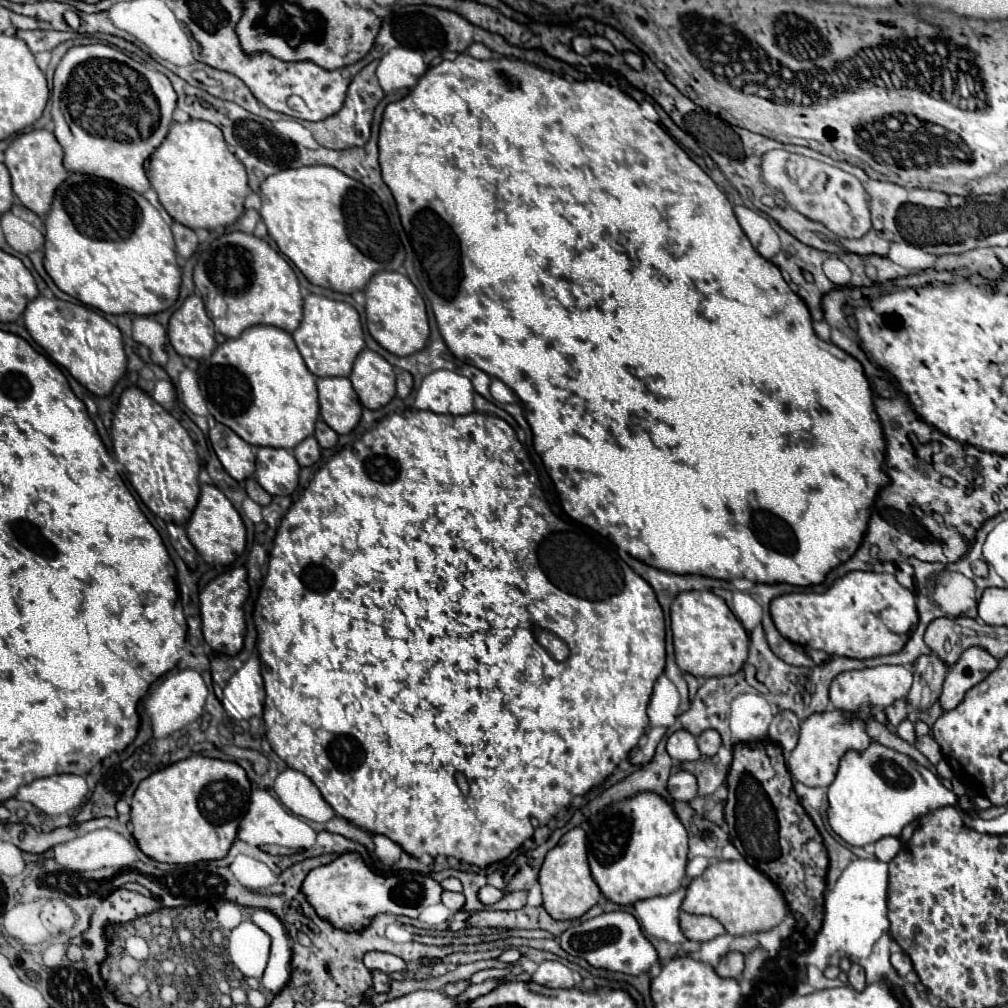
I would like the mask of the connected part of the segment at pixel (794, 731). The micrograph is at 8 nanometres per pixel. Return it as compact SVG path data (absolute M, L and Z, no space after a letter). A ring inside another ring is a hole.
M789 710L779 712L773 718L773 722L771 722L769 738L777 746L781 746L781 750L785 754L789 754L797 746L797 738L799 738L799 718L793 712L789 712Z

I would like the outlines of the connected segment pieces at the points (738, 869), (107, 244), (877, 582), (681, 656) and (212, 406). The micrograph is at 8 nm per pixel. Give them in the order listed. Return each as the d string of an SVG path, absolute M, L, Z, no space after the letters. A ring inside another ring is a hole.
M717 860L709 864L701 876L689 882L681 908L689 914L713 916L725 926L729 934L745 936L777 926L785 918L787 904L779 888L769 878L765 878L765 874L749 866L745 860Z
M71 172L67 176L67 180L57 188L55 198L53 198L53 206L51 212L45 220L45 270L47 274L53 278L53 282L59 286L59 290L63 290L65 294L77 298L79 302L93 306L105 314L139 314L139 316L149 316L149 314L157 314L163 312L167 308L171 308L179 296L179 288L181 284L181 268L177 264L177 252L175 252L175 242L173 242L173 234L169 224L161 218L159 210L153 208L141 194L121 188L119 184L111 182L111 180L103 180L91 174L77 174Z
M861 570L847 572L843 578L837 578L833 586L827 588L825 592L789 592L773 598L771 618L775 622L775 628L795 644L823 650L829 656L847 656L859 660L899 652L909 640L909 634L919 620L915 608L915 594L905 586L901 586L893 574L861 572Z
M691 590L675 596L671 602L671 632L677 666L693 676L711 678L737 674L747 660L749 636L745 628L729 610L727 602L709 590Z
M249 326L237 338L229 338L217 346L217 350L199 362L199 386L203 396L207 398L207 408L213 418L233 432L237 432L245 442L253 446L273 446L291 450L301 440L313 434L315 422L319 416L317 402L317 376L309 372L305 366L293 338L289 332L277 326Z

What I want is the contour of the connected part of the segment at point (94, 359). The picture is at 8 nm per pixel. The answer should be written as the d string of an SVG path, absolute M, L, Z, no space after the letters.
M37 296L25 308L23 320L31 338L47 352L47 356L55 364L67 368L69 374L93 394L107 396L117 380L125 374L127 356L123 350L121 332L95 310L59 298Z

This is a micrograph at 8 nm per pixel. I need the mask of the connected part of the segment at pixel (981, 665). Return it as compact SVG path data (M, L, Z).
M971 646L969 650L965 650L947 672L939 698L943 710L953 710L955 706L959 706L965 698L965 692L985 680L997 668L997 664L999 660L993 658L985 648Z

